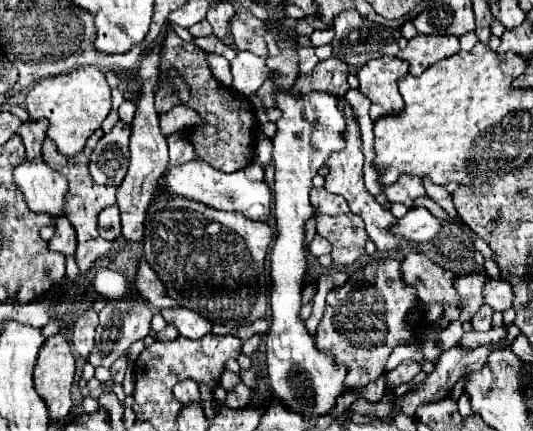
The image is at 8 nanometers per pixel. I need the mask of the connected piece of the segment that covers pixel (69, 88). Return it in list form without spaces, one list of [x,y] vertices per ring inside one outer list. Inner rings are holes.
[[[79,67],[65,75],[55,75],[37,81],[27,95],[27,111],[33,121],[47,119],[47,137],[57,145],[57,151],[71,159],[87,145],[87,139],[101,127],[111,111],[111,89],[105,75],[97,67]]]

